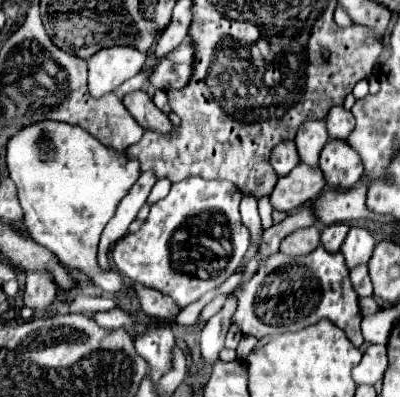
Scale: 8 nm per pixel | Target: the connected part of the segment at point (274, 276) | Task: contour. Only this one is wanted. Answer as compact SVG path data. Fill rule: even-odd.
M323 246L307 256L287 256L281 252L273 254L265 266L261 266L247 284L243 284L243 290L237 296L237 312L233 316L243 334L251 334L255 338L297 332L323 318L339 326L353 346L359 348L365 342L359 332L359 294L349 280L349 268L343 264L343 254L331 254Z

